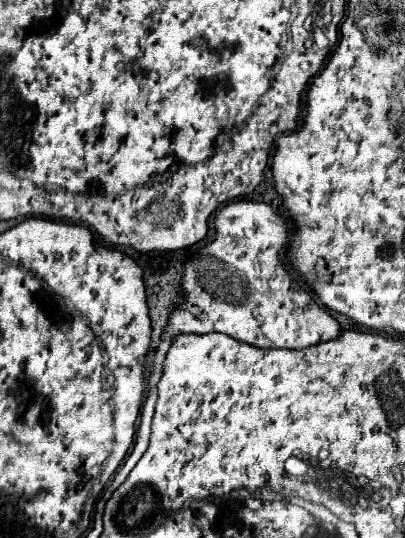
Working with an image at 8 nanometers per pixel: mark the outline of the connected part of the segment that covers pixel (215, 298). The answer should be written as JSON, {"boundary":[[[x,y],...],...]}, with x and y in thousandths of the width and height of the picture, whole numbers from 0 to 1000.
{"boundary":[[[583,374],[553,381],[528,403],[528,448],[509,452],[474,481],[454,489],[449,507],[449,563],[425,574],[405,623],[380,652],[375,693],[365,704],[365,734],[351,757],[346,790],[336,805],[336,827],[326,846],[281,883],[281,894],[262,909],[272,920],[331,872],[370,816],[370,783],[385,749],[385,712],[400,697],[400,671],[425,630],[440,619],[519,619],[543,615],[642,649],[751,649],[795,634],[830,630],[840,623],[835,597],[780,567],[775,548],[741,526],[721,526],[696,485],[696,463],[711,444],[706,411],[672,392],[657,377]]]}

